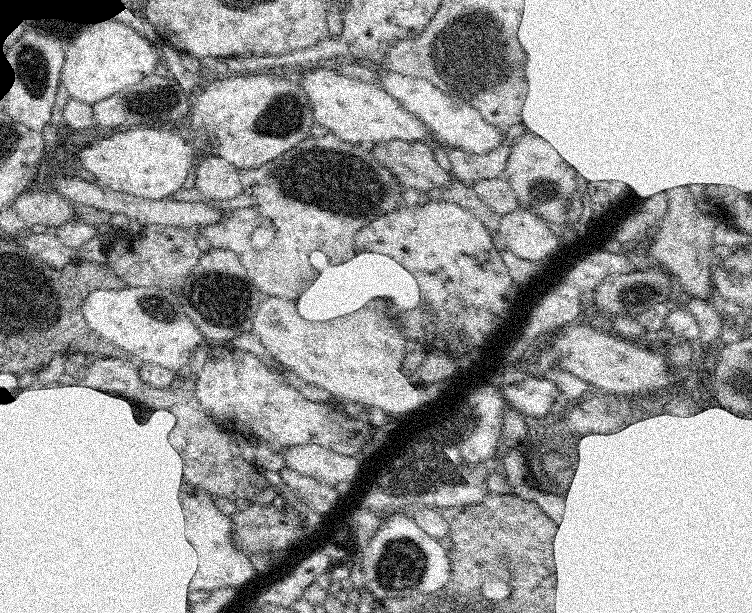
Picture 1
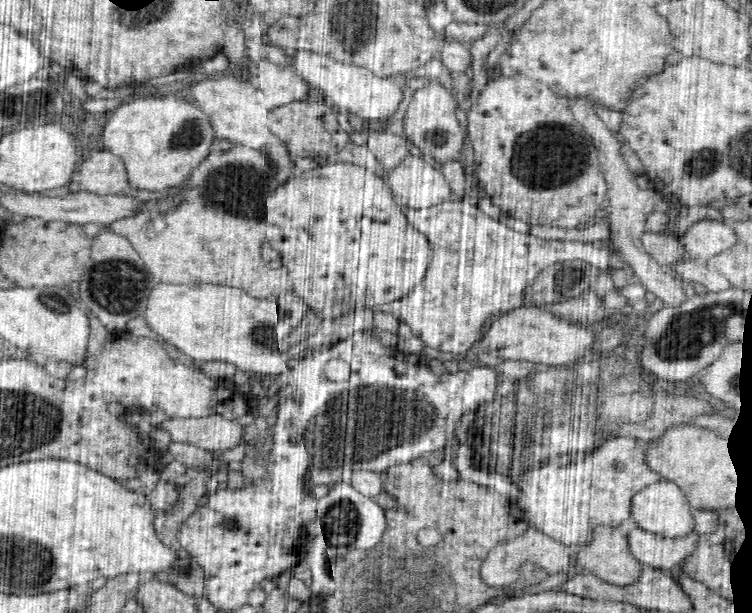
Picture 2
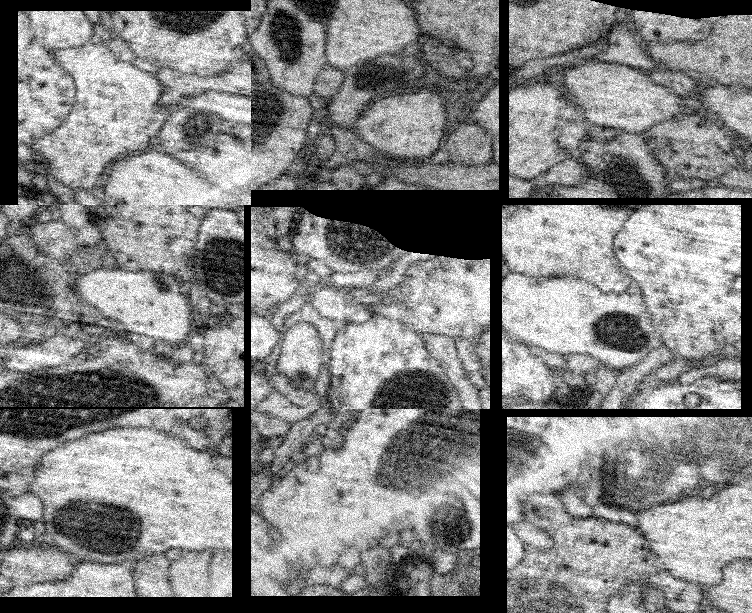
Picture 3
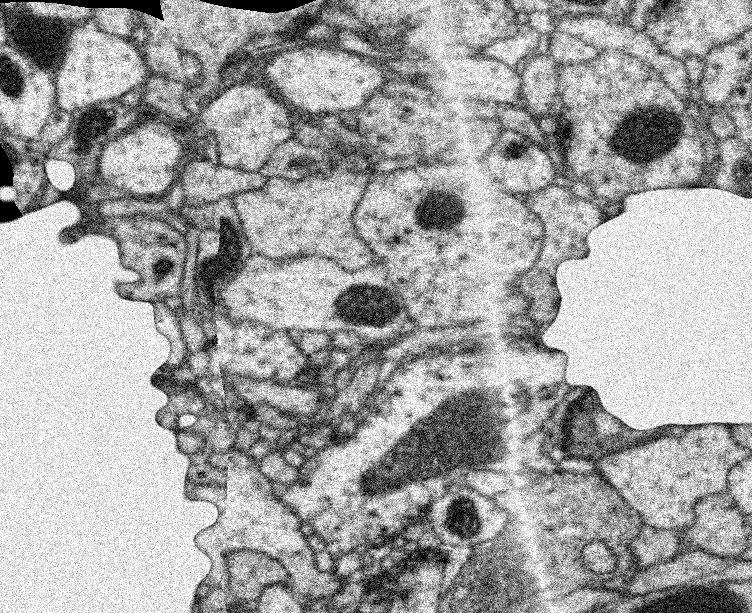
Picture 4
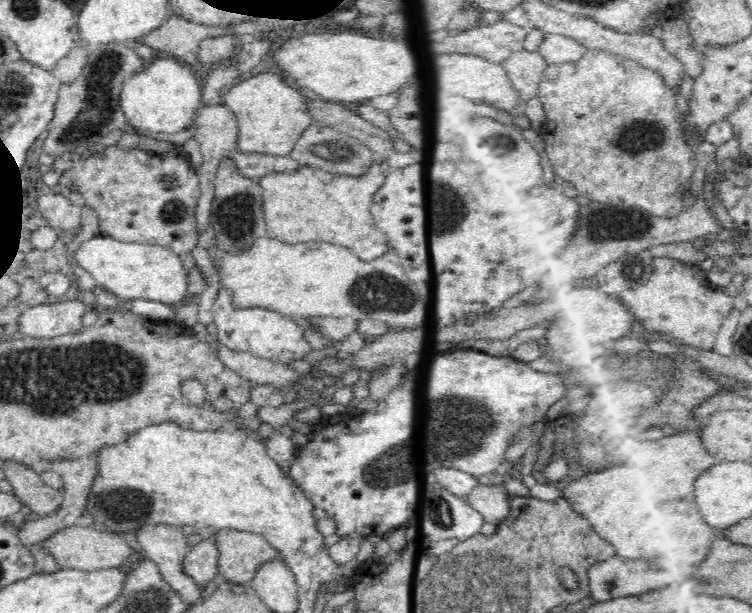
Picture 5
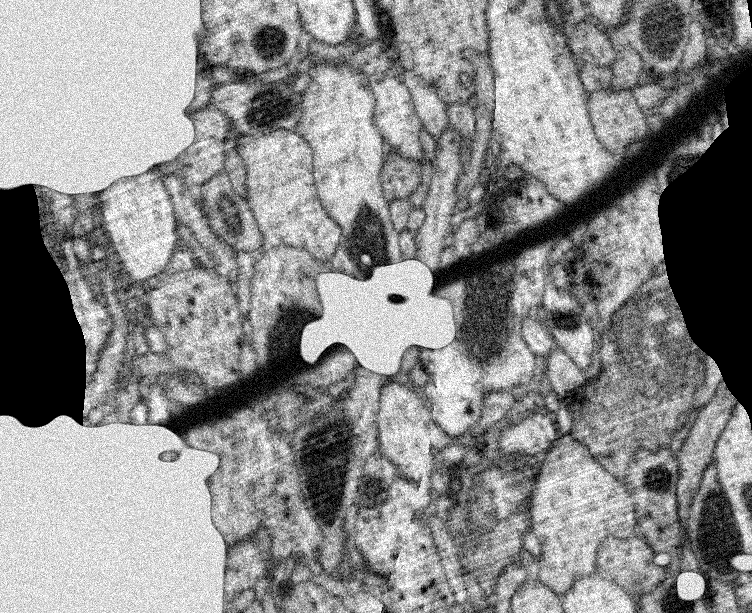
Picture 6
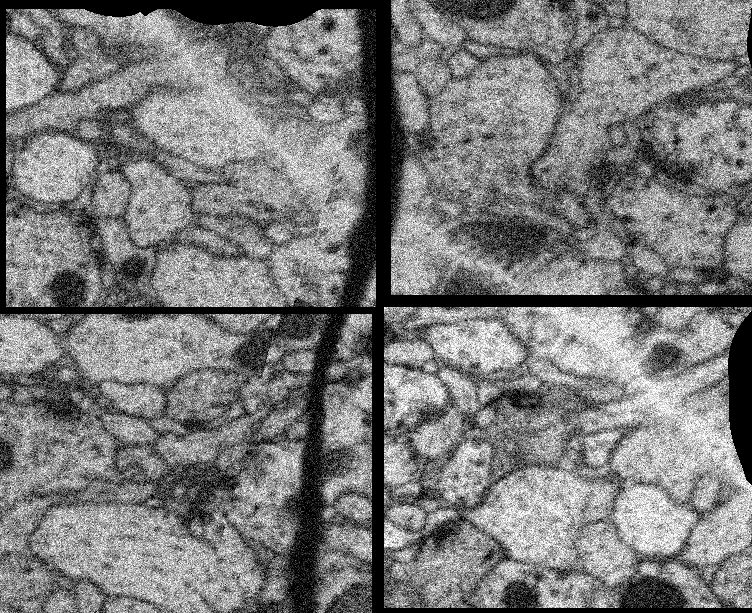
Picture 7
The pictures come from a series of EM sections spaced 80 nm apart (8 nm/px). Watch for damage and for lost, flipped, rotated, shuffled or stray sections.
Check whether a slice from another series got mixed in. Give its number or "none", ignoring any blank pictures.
none

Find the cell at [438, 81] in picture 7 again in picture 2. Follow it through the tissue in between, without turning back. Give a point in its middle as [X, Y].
[430, 124]

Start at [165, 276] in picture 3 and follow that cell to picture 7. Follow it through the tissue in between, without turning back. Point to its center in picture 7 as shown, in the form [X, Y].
[12, 345]

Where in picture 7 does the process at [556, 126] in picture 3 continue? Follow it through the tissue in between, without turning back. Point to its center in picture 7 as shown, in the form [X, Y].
[158, 209]

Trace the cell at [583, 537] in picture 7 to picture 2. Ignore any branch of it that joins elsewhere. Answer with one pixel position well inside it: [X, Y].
[609, 555]

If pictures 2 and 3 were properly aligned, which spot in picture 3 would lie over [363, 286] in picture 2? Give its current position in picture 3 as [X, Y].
[725, 319]

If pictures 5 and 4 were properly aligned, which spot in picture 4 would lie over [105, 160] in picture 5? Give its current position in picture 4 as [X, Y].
[91, 222]

